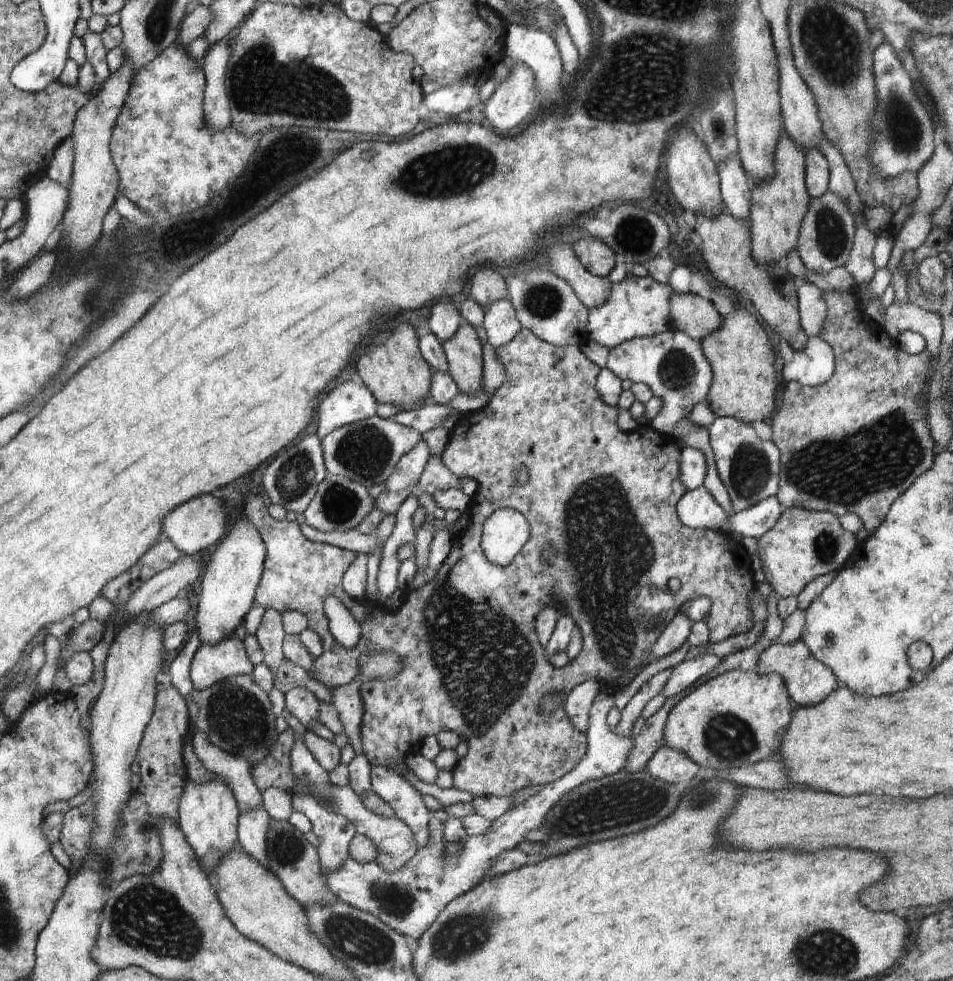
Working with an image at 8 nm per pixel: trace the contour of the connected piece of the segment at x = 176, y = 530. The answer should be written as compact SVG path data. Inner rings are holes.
M206 493L204 496L191 498L186 504L172 509L172 512L163 518L161 527L163 533L174 543L174 546L178 547L180 552L193 555L214 546L224 533L228 532L226 526L228 522L229 516L226 514L222 500L211 493Z

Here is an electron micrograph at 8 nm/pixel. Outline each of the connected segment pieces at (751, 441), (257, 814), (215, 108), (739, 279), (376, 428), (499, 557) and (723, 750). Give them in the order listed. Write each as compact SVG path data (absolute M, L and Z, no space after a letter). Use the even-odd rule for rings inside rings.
M716 417L708 432L714 464L734 511L742 512L778 494L780 451L773 442L760 439L752 425L732 417Z
M264 809L250 810L239 816L237 828L238 843L242 850L268 870L270 868L266 839L270 821L270 815Z
M220 41L210 46L202 59L206 81L203 92L205 127L211 131L223 131L231 126L232 115L225 89L225 74L230 55L231 47L228 42Z
M726 210L713 219L696 215L695 230L702 238L702 254L710 276L716 278L726 289L736 293L744 302L752 304L750 308L754 306L755 312L760 314L760 318L763 318L782 340L786 340L795 351L801 351L806 346L808 336L802 330L798 316L796 280L789 273L784 261L767 267L759 267L757 262L754 262L749 219L738 220Z
M374 416L333 430L321 440L321 447L327 474L340 475L369 488L386 484L399 460L422 440L416 429Z
M514 509L495 510L483 524L481 547L495 565L508 566L530 538L526 517Z
M755 670L724 672L696 684L686 696L678 697L667 716L663 744L682 751L694 764L709 772L748 766L778 752L778 740L782 740L790 724L790 702L779 674L762 676Z

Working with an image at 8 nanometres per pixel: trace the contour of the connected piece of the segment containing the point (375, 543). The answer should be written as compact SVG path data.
M386 515L376 530L364 534L358 529L350 529L346 532L332 531L323 533L312 528L308 523L300 525L304 538L315 543L334 545L355 553L366 554L367 557L384 546L386 539L392 534L397 521L397 515Z

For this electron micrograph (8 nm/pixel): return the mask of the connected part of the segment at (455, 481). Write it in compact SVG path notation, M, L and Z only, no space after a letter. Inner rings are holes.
M431 456L411 494L418 497L423 493L433 495L441 490L460 488L459 478L446 468L441 456Z

